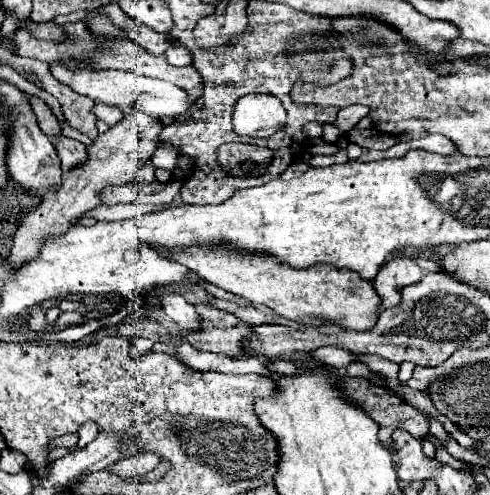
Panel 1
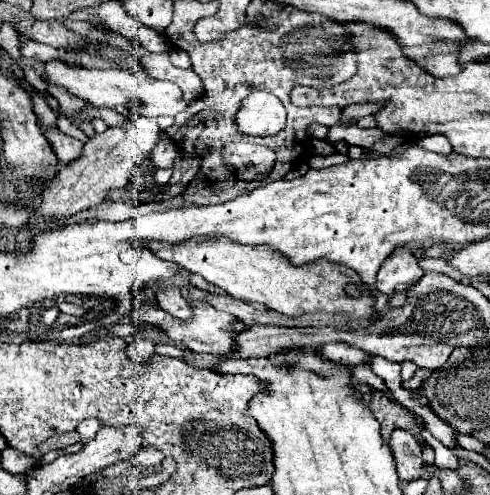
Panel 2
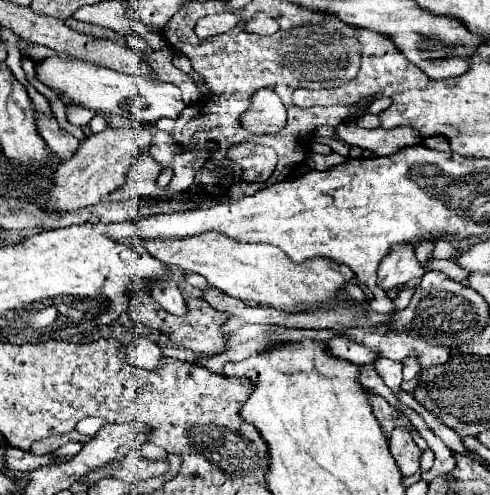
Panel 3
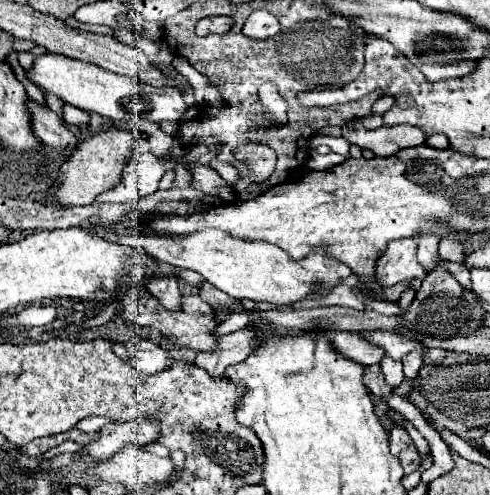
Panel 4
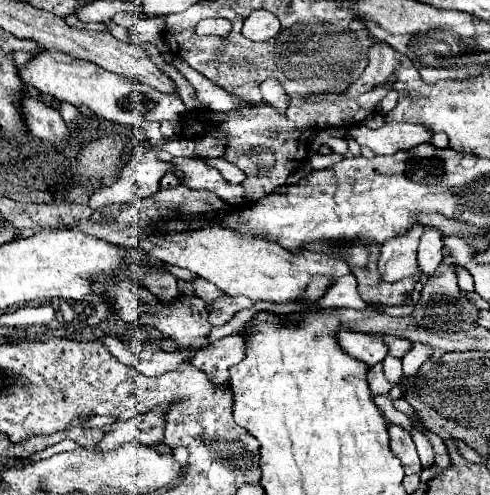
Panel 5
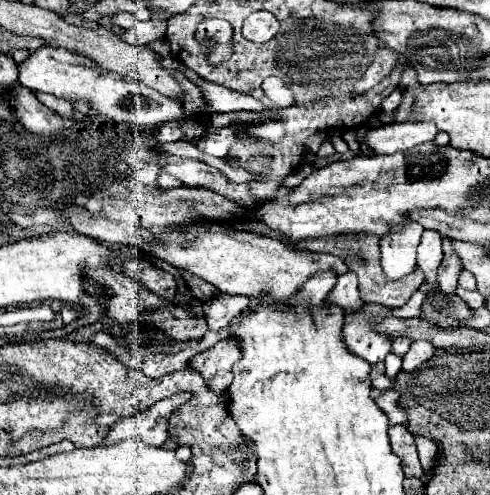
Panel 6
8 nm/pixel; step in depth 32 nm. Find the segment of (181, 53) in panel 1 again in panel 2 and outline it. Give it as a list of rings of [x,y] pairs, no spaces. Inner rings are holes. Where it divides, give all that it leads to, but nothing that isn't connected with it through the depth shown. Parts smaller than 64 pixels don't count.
[[[174,48],[174,50],[170,50],[169,58],[174,66],[178,66],[178,68],[191,68],[191,60],[186,52],[180,50],[179,48]]]

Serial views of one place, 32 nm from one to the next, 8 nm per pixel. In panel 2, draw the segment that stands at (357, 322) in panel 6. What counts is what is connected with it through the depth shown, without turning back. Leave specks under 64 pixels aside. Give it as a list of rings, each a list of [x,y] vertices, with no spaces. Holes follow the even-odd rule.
[[[334,342],[334,344],[326,344],[320,348],[320,354],[328,360],[334,360],[334,362],[340,362],[340,364],[364,364],[372,358],[372,354],[368,354],[366,350],[362,348],[356,348],[356,346],[350,346],[350,344],[344,344],[344,342]]]

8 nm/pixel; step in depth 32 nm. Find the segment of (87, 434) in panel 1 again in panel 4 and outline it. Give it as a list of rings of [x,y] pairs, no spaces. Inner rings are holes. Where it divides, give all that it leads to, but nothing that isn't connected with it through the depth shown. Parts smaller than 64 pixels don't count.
[[[90,416],[82,419],[77,423],[76,427],[83,432],[97,432],[101,430],[103,425],[109,422],[108,418],[101,416]]]

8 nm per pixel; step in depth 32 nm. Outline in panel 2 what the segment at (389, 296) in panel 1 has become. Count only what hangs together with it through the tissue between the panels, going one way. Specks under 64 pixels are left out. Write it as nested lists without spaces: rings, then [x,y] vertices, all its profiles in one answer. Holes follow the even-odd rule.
[[[400,246],[382,262],[378,270],[376,288],[390,298],[390,304],[394,308],[400,308],[406,304],[406,298],[408,298],[406,288],[416,284],[422,276],[424,276],[424,270],[420,268],[410,248]]]

